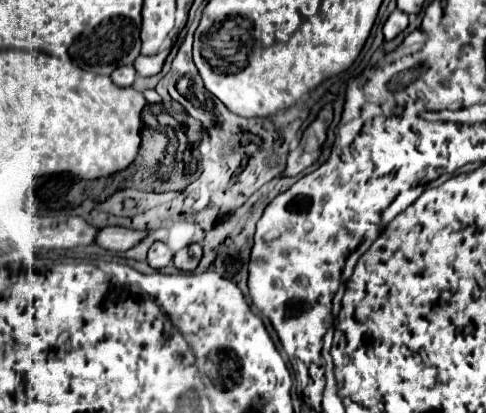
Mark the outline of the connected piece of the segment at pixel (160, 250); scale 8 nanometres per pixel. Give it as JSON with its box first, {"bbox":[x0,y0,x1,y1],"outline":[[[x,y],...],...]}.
{"bbox":[147,242,173,268],"outline":[[[155,242],[151,248],[149,248],[149,256],[147,256],[147,262],[151,268],[165,268],[169,262],[173,260],[173,252],[163,244],[163,242]]]}

